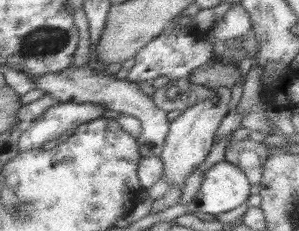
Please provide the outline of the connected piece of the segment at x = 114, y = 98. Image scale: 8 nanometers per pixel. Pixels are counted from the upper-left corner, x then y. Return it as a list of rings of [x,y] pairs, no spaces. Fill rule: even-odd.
[[[84,64],[82,67],[69,67],[60,73],[49,73],[33,77],[37,87],[49,95],[53,95],[59,102],[89,102],[105,104],[109,110],[129,114],[140,119],[143,131],[139,137],[144,156],[162,156],[165,145],[171,134],[172,122],[169,112],[163,110],[156,102],[154,95],[149,96],[141,89],[141,83],[133,82],[128,77],[119,79],[115,75],[97,74],[95,68]]]

